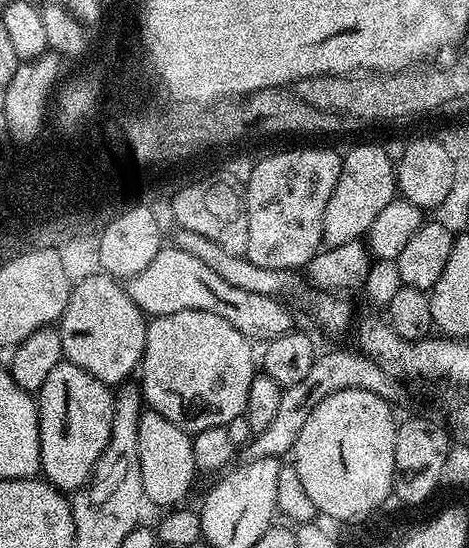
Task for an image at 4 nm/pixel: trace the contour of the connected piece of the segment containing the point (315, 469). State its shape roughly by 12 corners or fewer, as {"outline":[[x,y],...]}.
{"outline":[[339,390],[291,453],[311,502],[341,522],[393,492],[390,401]]}

